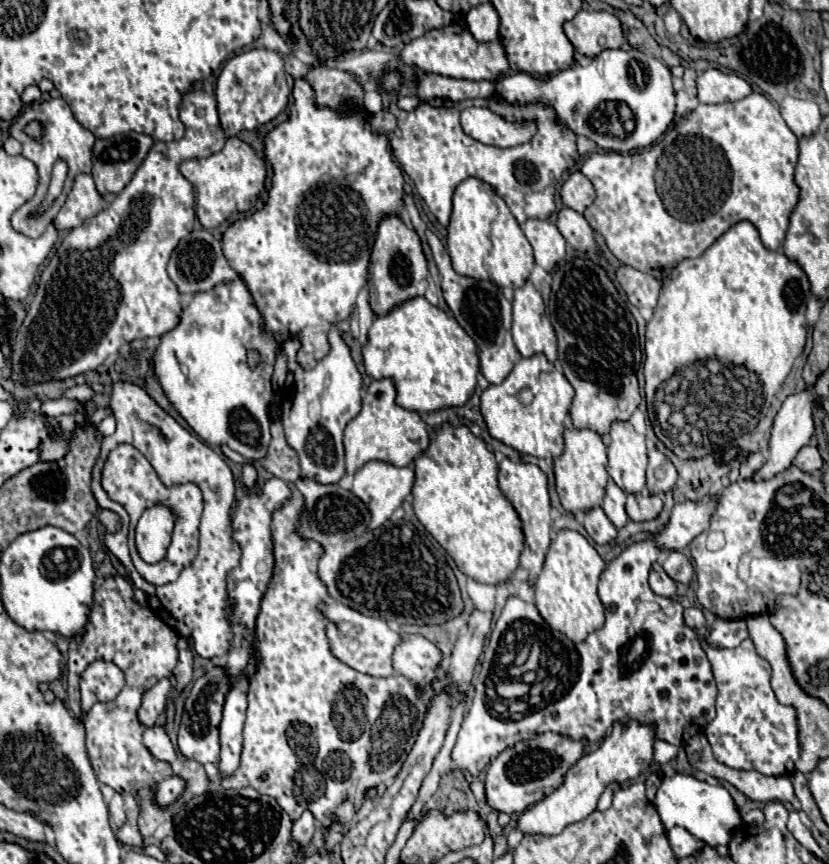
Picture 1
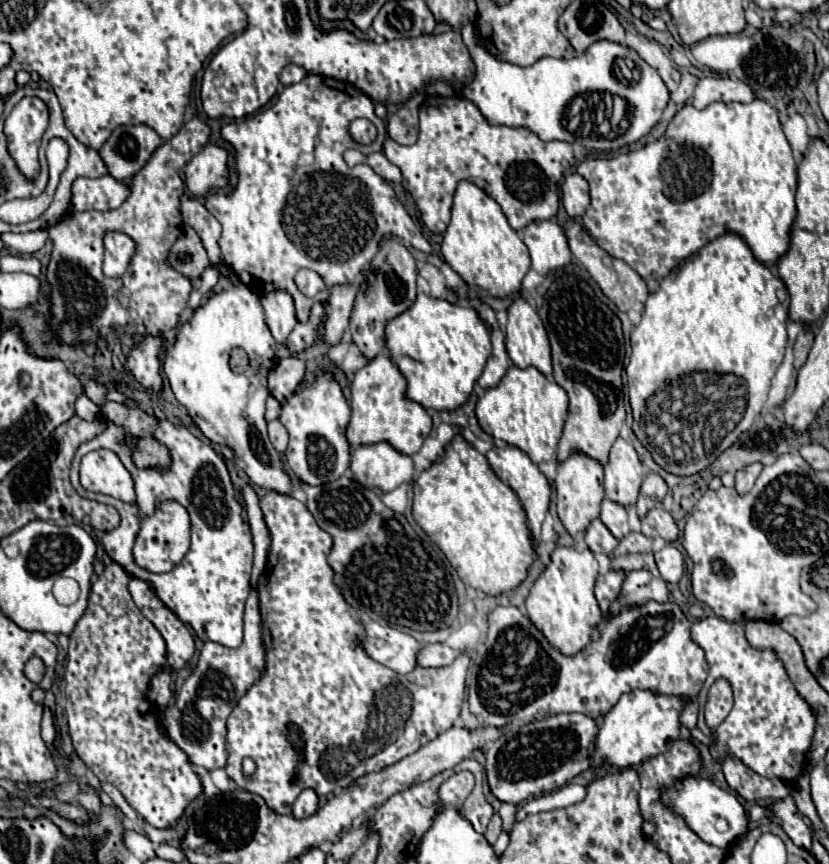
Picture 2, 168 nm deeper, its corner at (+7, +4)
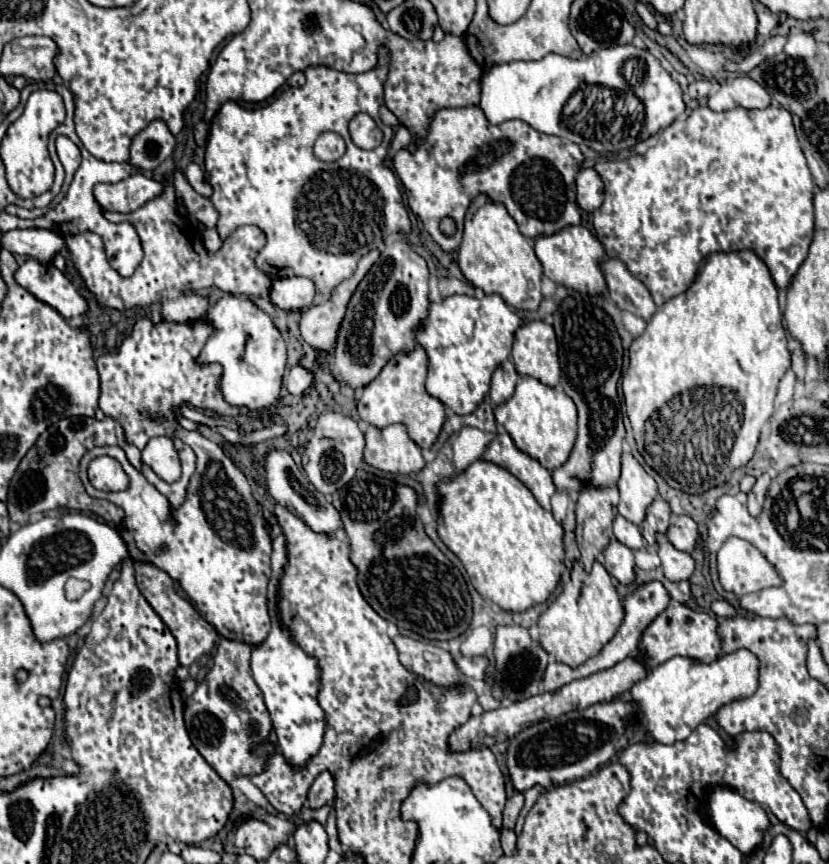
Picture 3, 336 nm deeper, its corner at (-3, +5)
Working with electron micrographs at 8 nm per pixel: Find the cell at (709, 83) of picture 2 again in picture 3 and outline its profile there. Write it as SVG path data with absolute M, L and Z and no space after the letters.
M743 74L723 84L719 92L709 96L707 106L715 112L727 112L737 106L749 108L749 110L755 110L755 108L761 110L761 108L767 108L769 102L771 102L771 96L767 94L767 90L755 80L751 80L747 74Z

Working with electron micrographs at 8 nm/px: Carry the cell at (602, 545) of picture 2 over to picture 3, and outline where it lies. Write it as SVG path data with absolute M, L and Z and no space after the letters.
M615 538L607 546L607 550L603 552L603 562L601 564L621 584L631 584L635 580L633 552L627 546L623 546L621 542L617 542Z

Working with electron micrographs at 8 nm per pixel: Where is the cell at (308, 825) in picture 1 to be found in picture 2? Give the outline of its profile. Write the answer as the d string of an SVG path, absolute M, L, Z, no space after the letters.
M305 789L297 797L297 801L293 803L293 817L295 819L307 819L307 817L311 817L317 811L317 803L319 803L319 797L315 795L315 791Z

